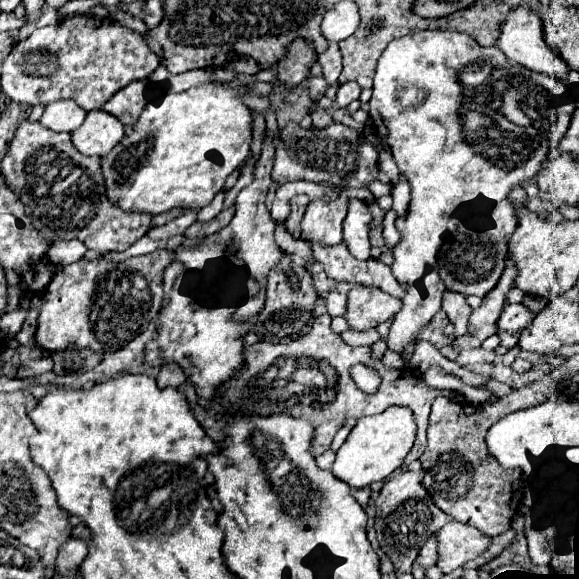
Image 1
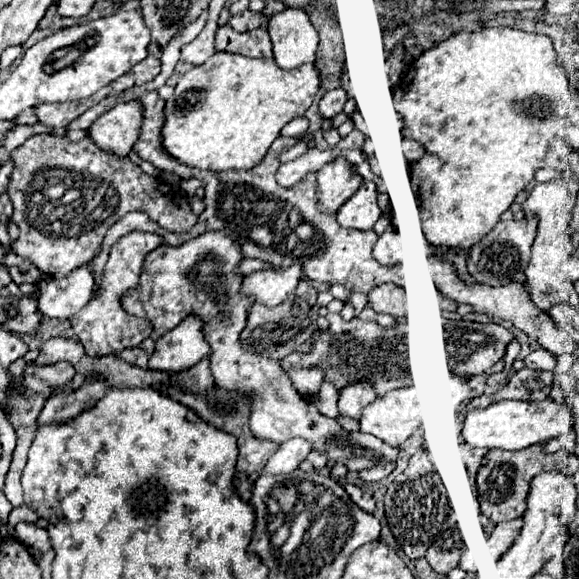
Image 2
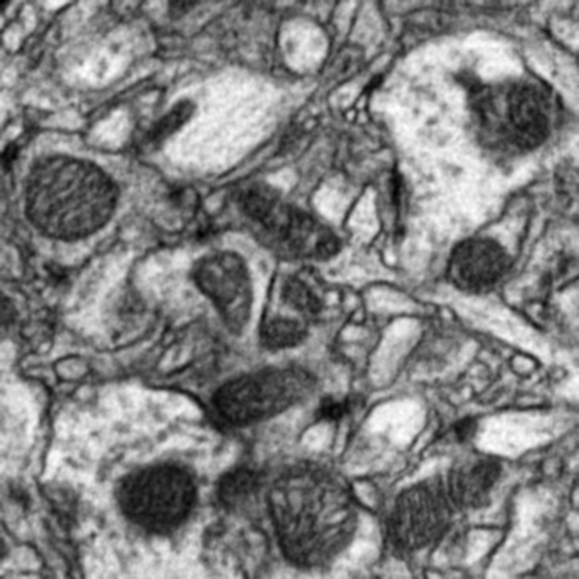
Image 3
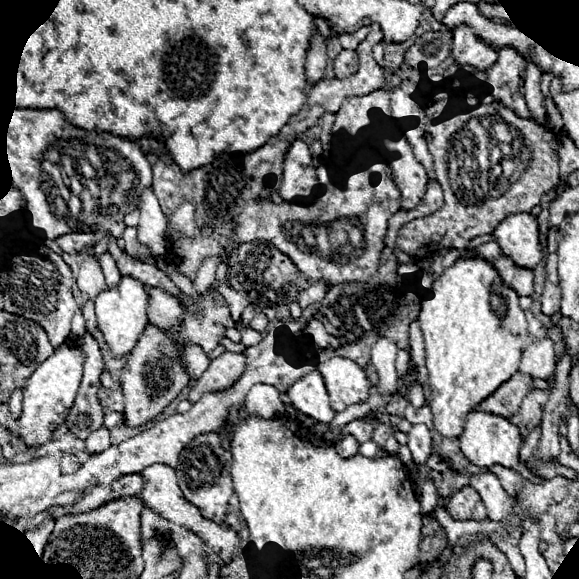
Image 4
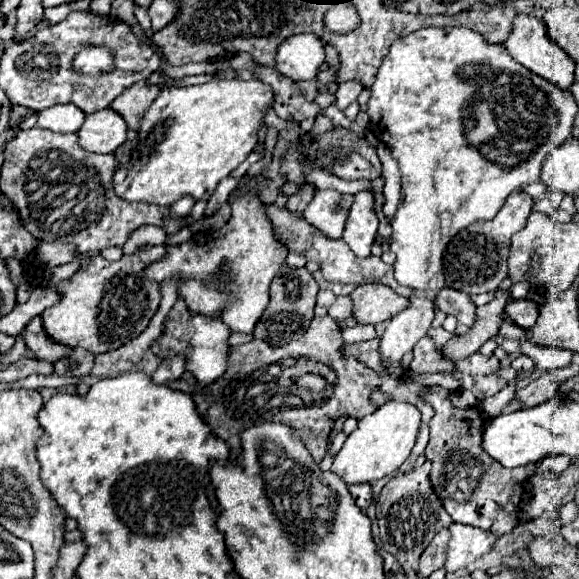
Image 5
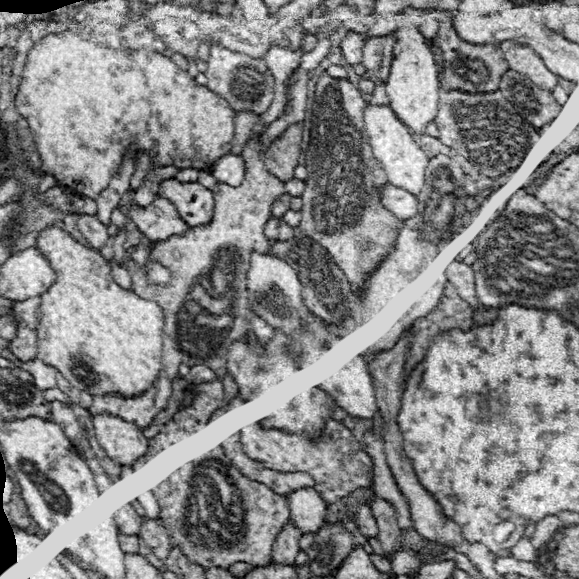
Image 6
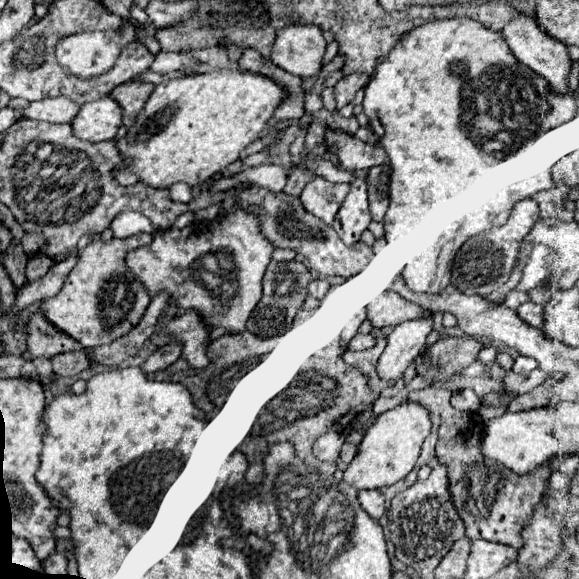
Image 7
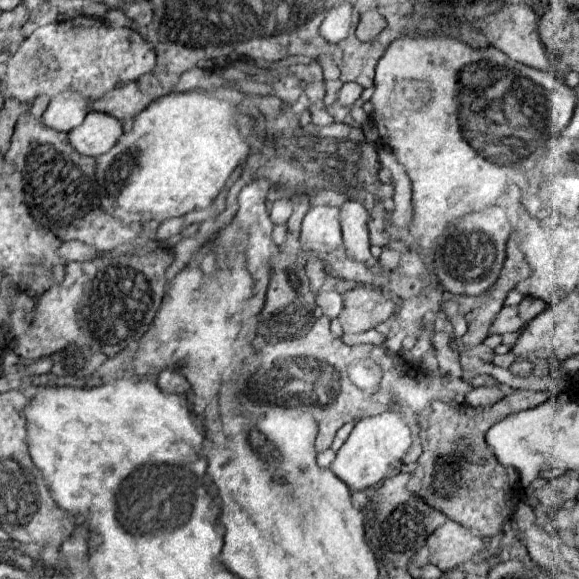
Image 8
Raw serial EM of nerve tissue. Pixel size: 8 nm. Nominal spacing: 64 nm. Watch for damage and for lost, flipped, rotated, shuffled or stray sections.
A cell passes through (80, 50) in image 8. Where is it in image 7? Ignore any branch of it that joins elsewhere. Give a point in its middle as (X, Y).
(25, 67)

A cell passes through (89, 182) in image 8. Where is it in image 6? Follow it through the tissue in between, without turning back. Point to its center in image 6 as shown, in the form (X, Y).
(218, 517)

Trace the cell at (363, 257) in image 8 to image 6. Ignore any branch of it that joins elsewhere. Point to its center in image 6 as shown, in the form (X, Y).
(195, 203)

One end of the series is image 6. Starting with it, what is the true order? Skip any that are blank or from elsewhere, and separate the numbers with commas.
6, 2, 4, 3, 7, 5, 1, 8

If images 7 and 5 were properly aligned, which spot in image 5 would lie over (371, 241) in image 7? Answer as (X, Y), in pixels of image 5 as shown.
(381, 251)

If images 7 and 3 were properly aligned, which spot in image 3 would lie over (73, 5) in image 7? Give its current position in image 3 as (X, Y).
(81, 13)

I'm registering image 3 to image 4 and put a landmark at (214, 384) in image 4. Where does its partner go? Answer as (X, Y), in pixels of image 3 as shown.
(410, 299)

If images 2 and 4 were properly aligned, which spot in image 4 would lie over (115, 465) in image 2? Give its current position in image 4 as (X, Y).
(236, 59)

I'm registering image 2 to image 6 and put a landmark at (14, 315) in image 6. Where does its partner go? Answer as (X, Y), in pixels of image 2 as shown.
(255, 24)

